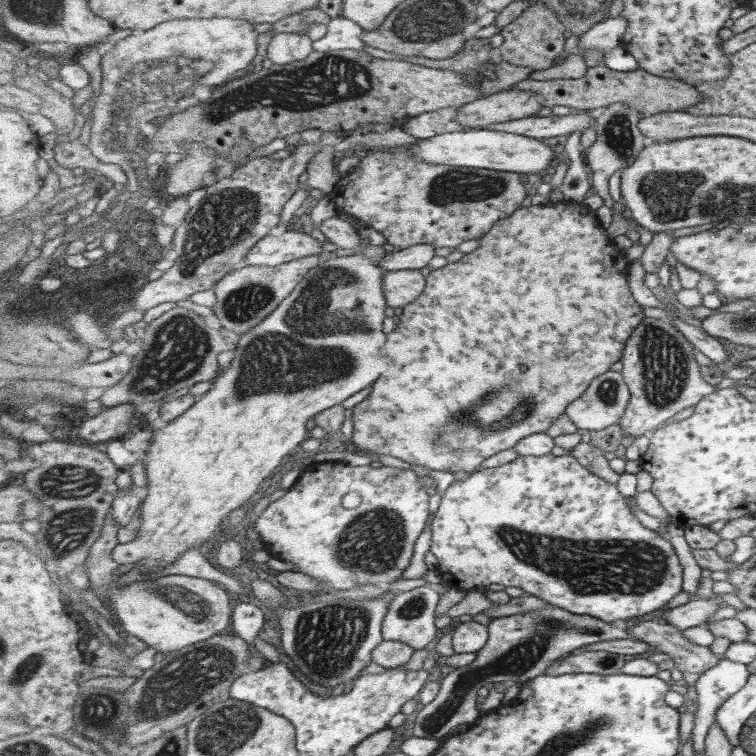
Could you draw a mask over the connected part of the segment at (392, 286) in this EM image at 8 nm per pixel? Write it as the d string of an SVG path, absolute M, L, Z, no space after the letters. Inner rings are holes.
M402 269L385 274L389 306L406 308L424 294L428 281L420 269Z

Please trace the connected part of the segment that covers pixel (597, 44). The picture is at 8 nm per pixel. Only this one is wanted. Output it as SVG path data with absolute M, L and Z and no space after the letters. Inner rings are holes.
M622 16L596 24L590 32L581 36L578 43L579 53L587 54L587 48L611 51L622 46L628 28L630 28L630 21Z

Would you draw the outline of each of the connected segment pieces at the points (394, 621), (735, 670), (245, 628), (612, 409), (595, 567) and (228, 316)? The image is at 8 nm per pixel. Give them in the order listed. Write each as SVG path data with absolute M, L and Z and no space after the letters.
M430 584L400 592L393 600L385 618L385 640L404 641L416 650L424 650L426 646L430 646L436 637L441 636L440 630L436 626L437 610L441 605L441 600L442 596L438 592L438 587Z
M726 658L718 666L707 670L695 684L699 694L699 711L693 746L697 754L706 750L706 738L712 726L717 725L717 715L722 706L742 690L750 675L745 664Z
M249 601L238 603L233 615L234 632L244 637L248 642L253 643L260 630L264 628L266 615L261 604L252 604Z
M611 370L593 380L584 396L569 406L567 415L580 429L590 432L606 430L621 424L632 397L623 371Z
M553 453L546 456L520 456L510 464L499 468L484 469L476 471L466 480L456 480L445 492L439 511L436 513L432 530L433 538L431 552L438 558L438 569L443 580L454 589L472 591L483 590L490 584L503 584L516 586L525 593L536 595L547 600L552 605L564 607L576 614L590 615L604 619L610 623L622 624L632 618L651 619L655 618L662 608L672 602L682 590L684 590L684 566L680 562L680 556L674 549L671 541L663 538L657 531L646 528L640 518L632 512L628 506L628 497L620 491L619 484L613 484L592 474L588 468L584 468L574 456L555 456Z
M307 256L280 266L246 266L228 273L214 288L217 303L213 309L222 326L241 336L262 324L305 280L308 273L324 262L324 256Z

